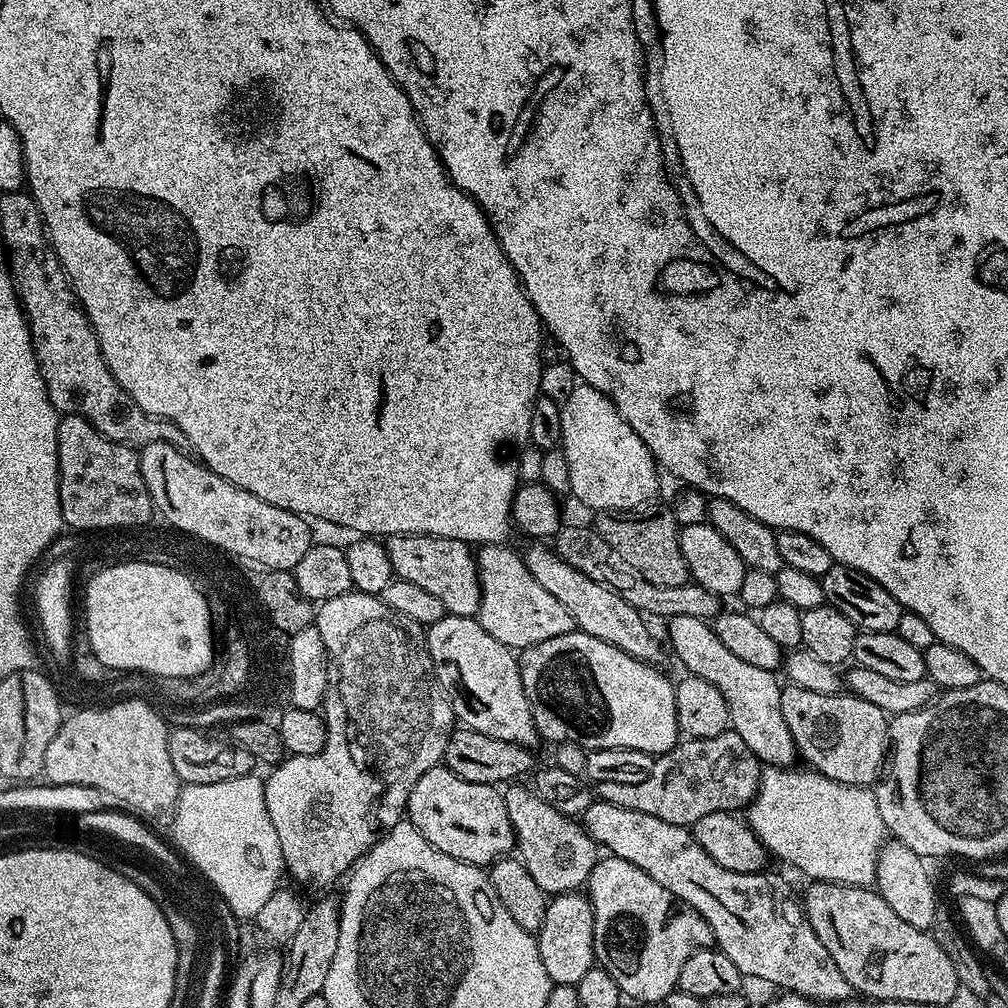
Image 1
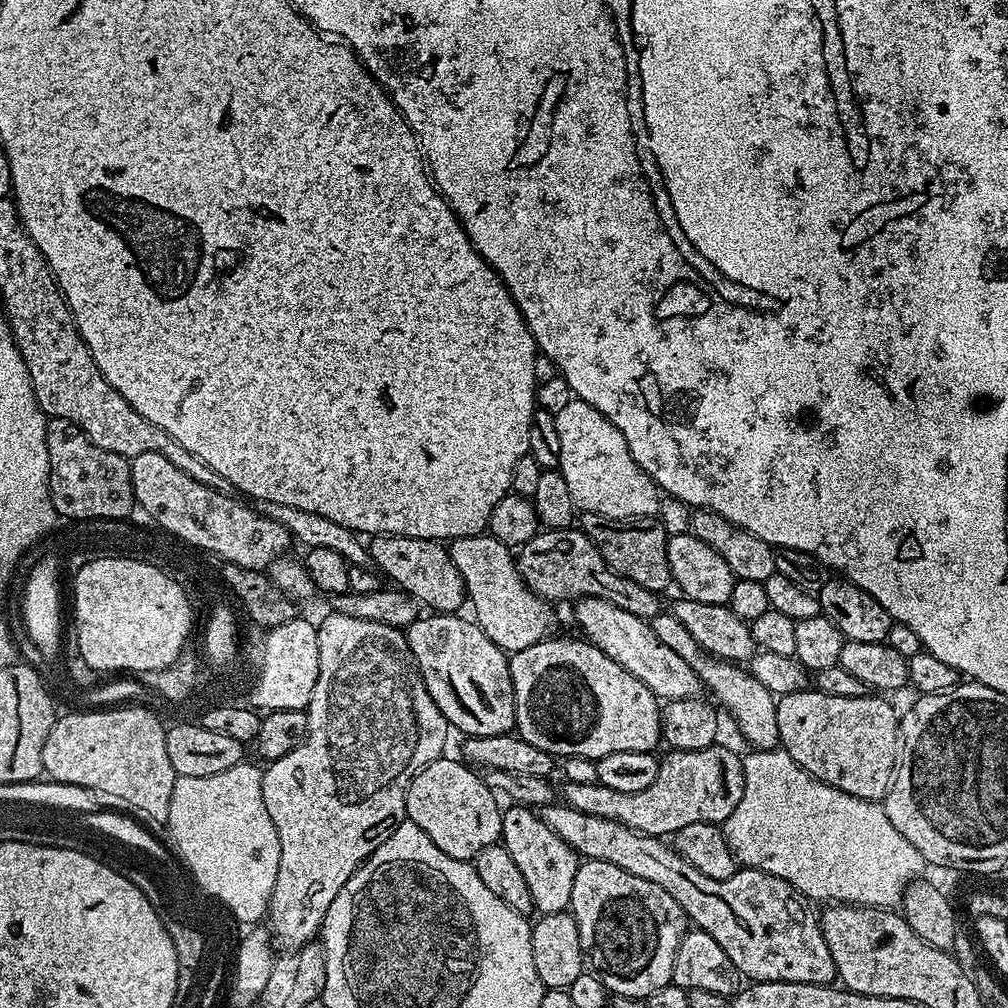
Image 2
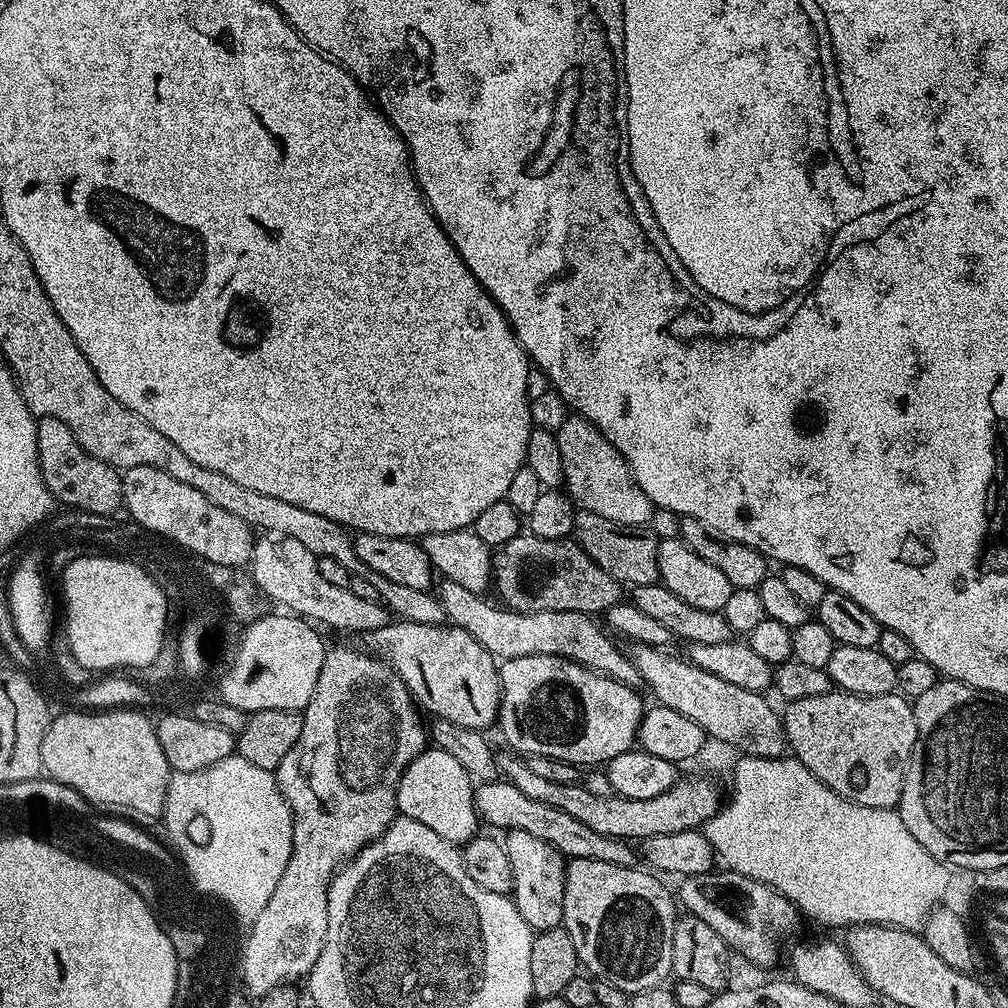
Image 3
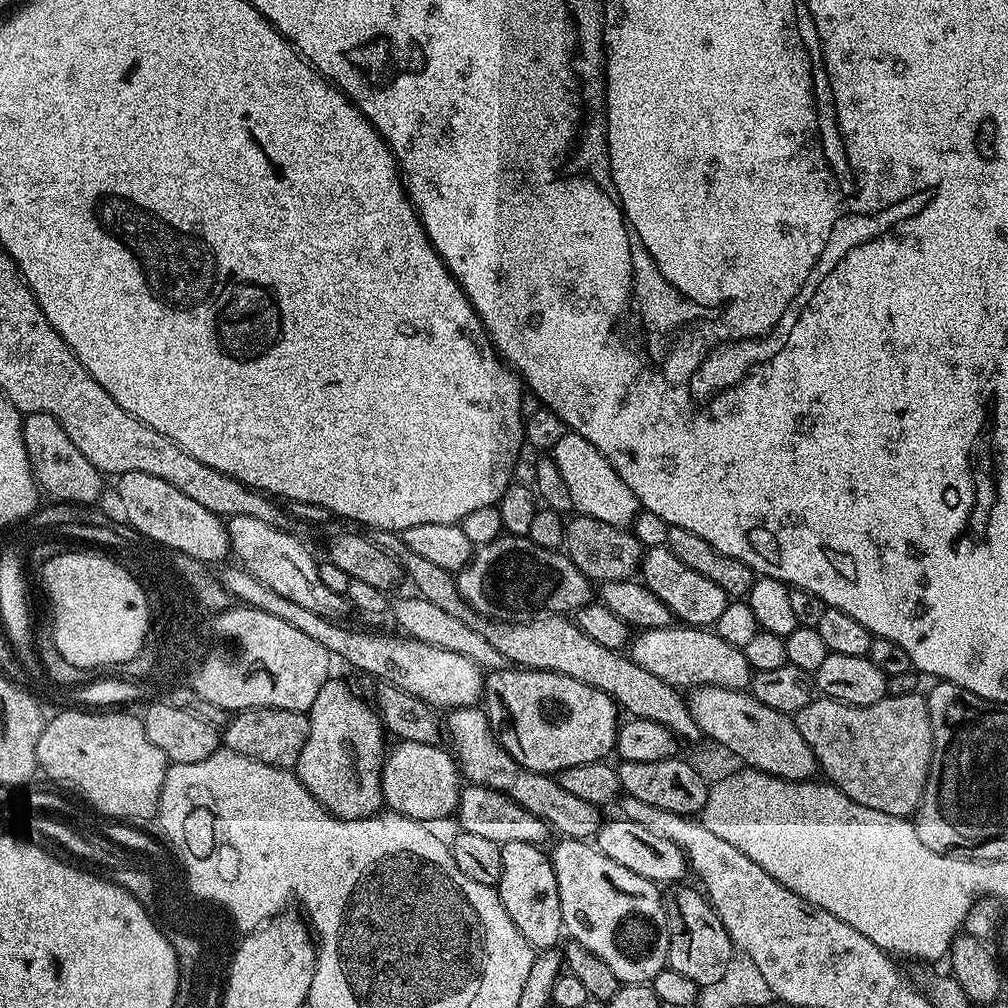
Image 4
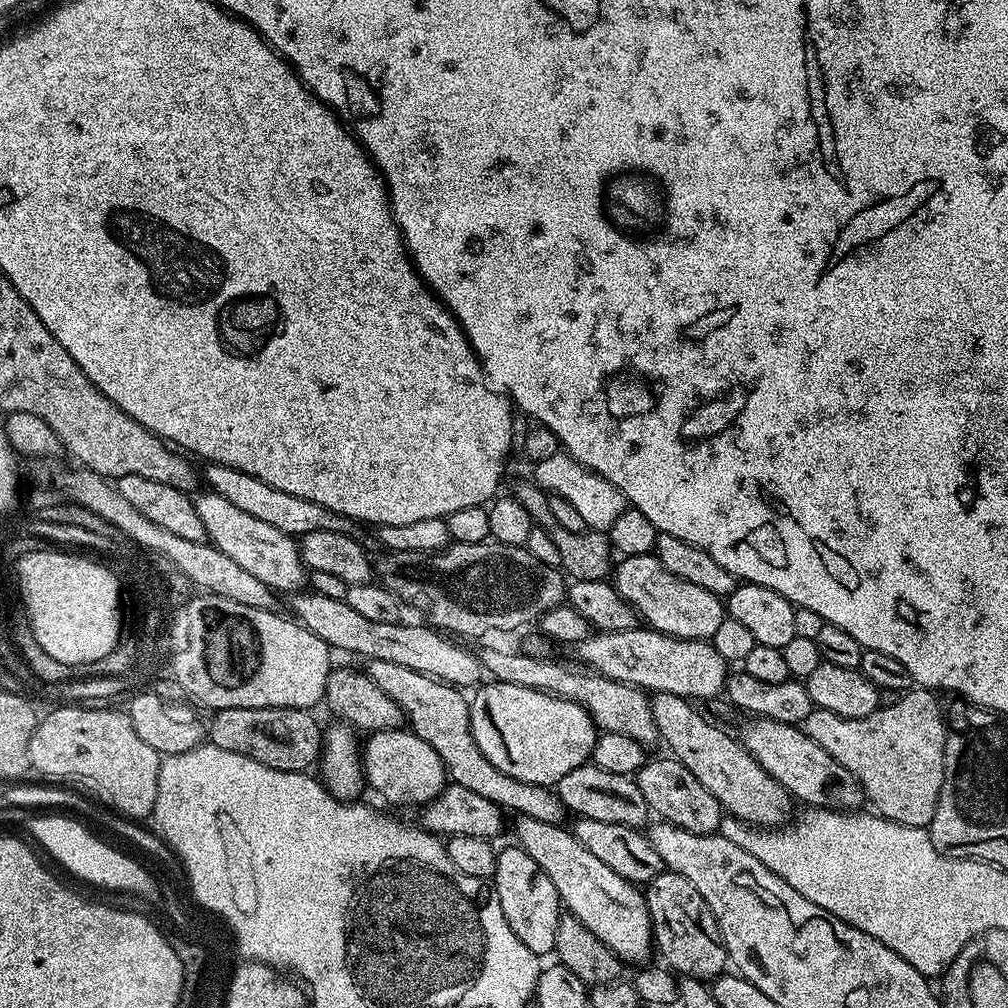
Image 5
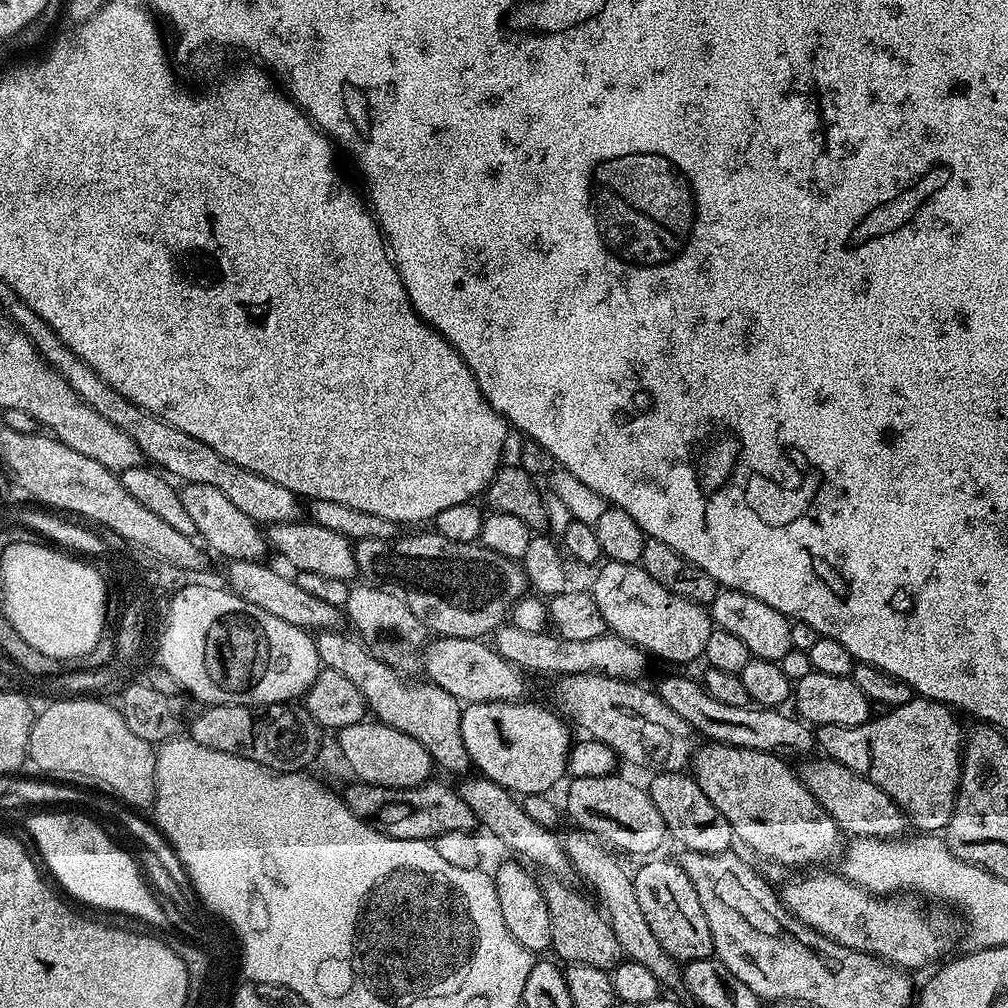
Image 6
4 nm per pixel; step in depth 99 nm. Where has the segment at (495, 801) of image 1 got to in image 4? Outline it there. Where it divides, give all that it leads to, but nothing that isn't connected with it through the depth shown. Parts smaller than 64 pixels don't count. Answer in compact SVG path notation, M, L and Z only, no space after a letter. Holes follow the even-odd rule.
M422 742L393 743L385 755L384 766L380 770L380 789L384 795L384 804L391 811L406 818L425 822L444 820L451 817L460 801L462 776L451 751L434 744Z

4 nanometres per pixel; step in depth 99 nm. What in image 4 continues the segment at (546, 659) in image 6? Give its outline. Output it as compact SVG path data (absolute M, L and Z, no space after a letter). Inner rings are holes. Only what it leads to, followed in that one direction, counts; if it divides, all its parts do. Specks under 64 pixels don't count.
M673 626L658 630L643 629L630 641L630 657L642 670L650 670L662 678L662 682L673 684L681 690L693 688L735 688L744 690L751 685L754 675L746 654L738 646L730 646L715 630L695 626Z

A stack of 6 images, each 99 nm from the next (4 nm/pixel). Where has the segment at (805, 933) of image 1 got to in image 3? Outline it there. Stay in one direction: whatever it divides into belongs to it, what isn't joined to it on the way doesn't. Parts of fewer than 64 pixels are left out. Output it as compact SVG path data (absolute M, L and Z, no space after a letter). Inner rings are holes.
M506 779L477 783L474 791L476 815L485 825L493 824L496 828L504 828L503 830L526 830L526 834L534 834L534 838L542 838L542 842L550 842L550 846L554 846L554 850L558 850L566 858L590 858L598 862L617 864L623 868L633 867L637 863L638 856L631 843L615 840L606 834L598 834L597 831L590 830L590 826L578 822L578 818L566 814L564 810L546 806L546 802L538 802L534 798L526 798L526 794L518 790L518 786ZM727 870L718 872L706 876L686 876L679 881L680 896L678 892L678 900L683 911L687 915L702 918L702 922L706 922L706 926L710 926L710 930L714 930L714 934L718 934L718 938L722 938L722 942L726 942L735 955L737 952L738 955L745 956L750 963L757 964L760 968L768 968L771 964L778 963L780 943L787 936L794 935L796 927L799 926L800 920L802 921L801 913L796 905L768 884L751 880L749 876L743 876L737 872Z

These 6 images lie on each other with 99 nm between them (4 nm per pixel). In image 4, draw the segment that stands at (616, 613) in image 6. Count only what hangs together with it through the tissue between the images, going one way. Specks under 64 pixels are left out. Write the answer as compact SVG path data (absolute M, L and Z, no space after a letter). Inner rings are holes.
M668 547L650 548L642 556L642 583L653 592L681 625L708 628L718 622L722 610L730 603L730 598L722 590L722 586L710 582L706 574L698 574L698 570L690 570L690 566L674 558Z

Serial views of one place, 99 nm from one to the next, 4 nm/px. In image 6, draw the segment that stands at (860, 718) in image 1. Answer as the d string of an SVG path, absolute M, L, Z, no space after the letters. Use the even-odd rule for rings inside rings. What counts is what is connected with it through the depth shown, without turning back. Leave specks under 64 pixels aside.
M913 698L910 702L906 702L897 708L889 708L884 716L870 718L862 726L819 726L815 729L814 740L821 748L825 757L837 760L842 766L846 766L850 770L854 770L859 776L866 776L870 782L874 782L874 786L878 786L891 798L894 803L903 810L905 816L908 817L911 827L920 834L940 834L947 829L950 818L954 814L954 806L956 805L956 795L960 789L960 757L962 755L962 732L960 736L960 724L956 721L957 713L953 711L949 705L939 704L937 700L926 700L923 698Z

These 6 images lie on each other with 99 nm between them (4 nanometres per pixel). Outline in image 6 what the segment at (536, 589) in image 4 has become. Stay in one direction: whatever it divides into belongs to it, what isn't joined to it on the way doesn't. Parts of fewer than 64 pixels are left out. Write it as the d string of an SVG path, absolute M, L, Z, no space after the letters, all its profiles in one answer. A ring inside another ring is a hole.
M434 530L420 532L417 536L404 534L395 540L366 538L355 541L354 547L359 579L372 588L381 588L394 594L398 602L406 602L406 606L410 606L429 633L437 637L453 636L471 640L487 637L487 632L488 635L495 633L509 619L513 606L529 591L528 579L517 561L502 558L502 554L494 554L494 550L479 542L450 542L450 538L442 538Z

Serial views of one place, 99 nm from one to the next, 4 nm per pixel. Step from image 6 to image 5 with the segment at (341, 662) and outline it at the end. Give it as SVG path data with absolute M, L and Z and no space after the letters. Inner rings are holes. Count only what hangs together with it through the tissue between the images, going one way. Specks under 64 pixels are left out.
M370 660L367 661L366 671L369 678L378 682L378 687L384 693L390 694L390 698L398 702L412 733L422 738L422 742L427 742L434 754L442 758L447 779L451 783L466 786L466 790L474 790L474 794L482 794L482 798L490 798L490 802L494 802L502 810L516 812L517 817L538 818L538 822L547 824L565 823L566 806L551 787L543 788L530 782L518 782L518 778L502 774L502 770L493 766L490 758L486 758L482 750L478 750L478 742L474 742L474 734L470 730L469 697L456 685L446 684L434 676L398 666L394 662Z

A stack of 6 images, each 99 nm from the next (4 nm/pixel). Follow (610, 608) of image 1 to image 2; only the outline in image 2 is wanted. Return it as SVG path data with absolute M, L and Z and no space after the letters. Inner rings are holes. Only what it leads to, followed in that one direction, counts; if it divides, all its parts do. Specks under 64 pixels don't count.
M584 596L575 601L574 608L577 622L584 627L583 639L598 646L602 654L614 658L622 670L634 674L634 678L638 678L638 682L645 684L661 701L701 695L702 685L694 670L690 670L690 662L684 661L670 650L670 646L663 644L649 621L638 618L638 614L630 614L630 610L622 610L622 606L614 606L614 602L606 598Z

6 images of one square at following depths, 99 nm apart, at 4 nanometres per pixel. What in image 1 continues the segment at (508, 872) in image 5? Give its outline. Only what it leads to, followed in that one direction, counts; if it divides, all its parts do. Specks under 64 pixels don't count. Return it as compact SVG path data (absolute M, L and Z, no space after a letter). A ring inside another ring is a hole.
M509 783L502 795L506 814L510 814L510 826L516 835L515 855L524 863L526 870L530 870L534 882L538 882L549 897L583 889L598 859L598 845L592 841L583 823L542 802L527 783Z

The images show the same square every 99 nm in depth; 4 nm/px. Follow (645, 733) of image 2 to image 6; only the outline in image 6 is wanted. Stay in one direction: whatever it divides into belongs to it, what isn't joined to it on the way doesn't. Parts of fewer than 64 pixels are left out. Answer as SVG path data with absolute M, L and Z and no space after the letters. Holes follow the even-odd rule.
M519 700L478 702L467 705L462 711L462 742L466 742L468 756L478 769L479 775L487 776L489 780L521 797L539 792L551 793L551 788L560 779L565 779L568 771L568 751L574 743L574 736L568 733L567 723L564 725L550 709L528 703Z

